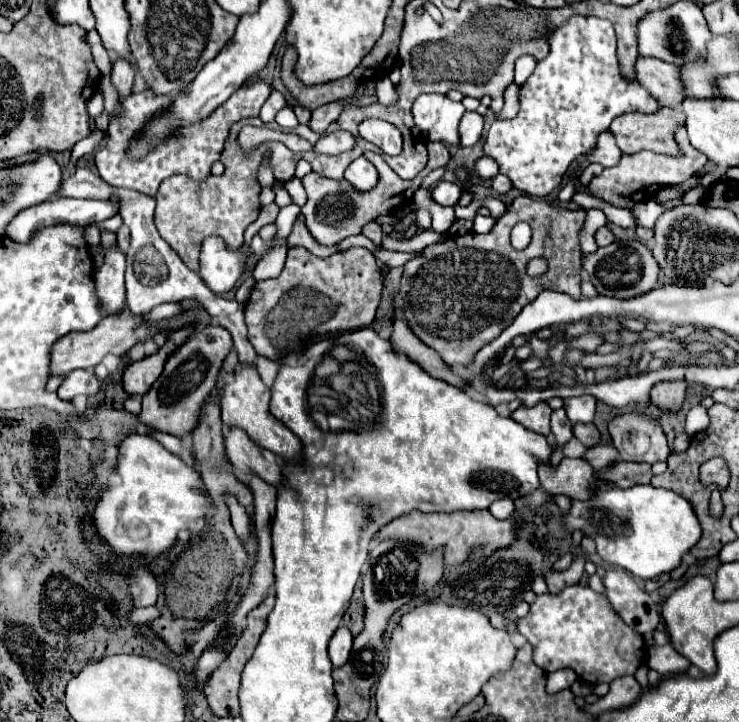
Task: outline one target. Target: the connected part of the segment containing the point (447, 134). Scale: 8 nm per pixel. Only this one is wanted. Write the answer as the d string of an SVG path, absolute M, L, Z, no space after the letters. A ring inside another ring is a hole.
M437 93L421 95L413 103L413 119L423 135L429 141L443 141L447 145L459 145L459 121L463 113L463 103Z

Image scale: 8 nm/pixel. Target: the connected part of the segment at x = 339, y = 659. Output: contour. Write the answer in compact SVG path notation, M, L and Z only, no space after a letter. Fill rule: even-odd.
M341 625L329 641L329 657L335 667L341 667L347 663L349 653L351 653L351 645L353 645L353 635L347 627Z

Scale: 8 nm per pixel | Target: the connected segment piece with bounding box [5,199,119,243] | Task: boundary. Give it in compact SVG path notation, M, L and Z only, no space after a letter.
M57 199L57 201L45 201L39 203L35 207L23 209L17 219L13 219L7 227L5 227L5 235L25 243L33 237L35 231L49 227L49 225L59 225L59 223L69 223L69 225L89 225L89 223L99 223L105 219L111 219L111 215L119 213L119 203L115 201L99 201L99 199Z

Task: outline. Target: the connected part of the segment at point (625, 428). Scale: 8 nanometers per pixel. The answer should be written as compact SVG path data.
M623 413L609 421L609 435L623 461L665 461L669 445L661 423L647 413Z

